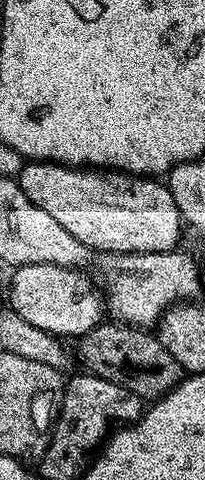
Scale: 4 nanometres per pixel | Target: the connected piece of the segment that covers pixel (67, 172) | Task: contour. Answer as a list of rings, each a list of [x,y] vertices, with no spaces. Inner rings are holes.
[[[28,161],[25,169],[18,174],[18,180],[26,199],[34,207],[42,207],[60,226],[66,227],[78,243],[102,253],[162,253],[171,254],[180,241],[180,232],[186,229],[184,218],[170,195],[163,180],[148,175],[121,173],[119,171],[85,171],[71,165],[58,165],[55,161]]]

